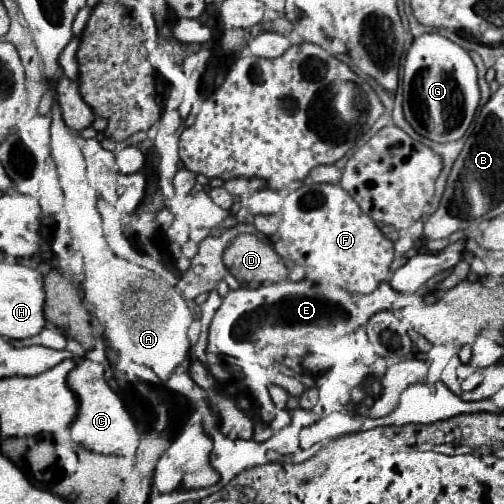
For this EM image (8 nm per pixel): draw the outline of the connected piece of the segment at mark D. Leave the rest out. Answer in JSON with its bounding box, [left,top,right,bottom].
[224,235,288,283]

